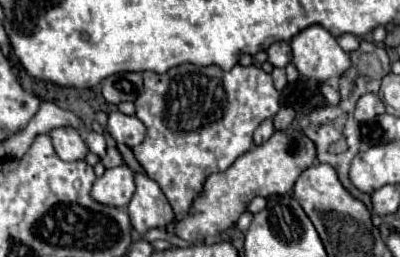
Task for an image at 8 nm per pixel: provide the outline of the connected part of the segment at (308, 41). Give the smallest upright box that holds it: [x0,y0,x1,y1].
[291,25,351,81]

